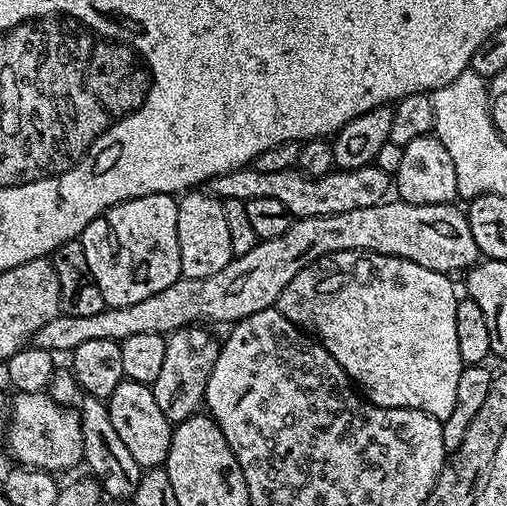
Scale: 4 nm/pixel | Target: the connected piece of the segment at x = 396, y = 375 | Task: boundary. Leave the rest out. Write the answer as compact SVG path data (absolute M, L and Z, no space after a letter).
M366 249L339 251L326 257L320 257L318 261L312 261L307 267L303 267L303 271L299 271L299 275L295 275L295 279L291 279L291 283L287 283L287 287L283 287L275 308L298 329L308 331L316 340L320 341L325 350L339 363L339 367L343 367L343 371L349 376L350 381L356 383L360 388L362 385L363 388L369 389L367 397L373 404L384 409L418 409L442 422L447 419L447 415L451 415L452 409L455 408L455 391L463 368L459 355L459 339L455 335L455 311L459 294L453 290L453 285L449 281L452 280L446 274L436 273L419 263L408 261L402 257L389 257L386 253L369 253Z

